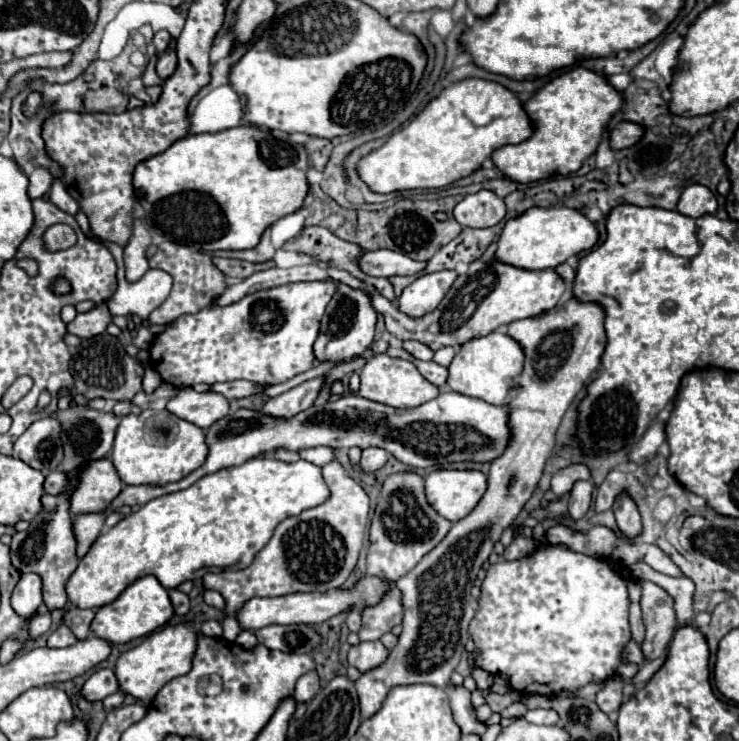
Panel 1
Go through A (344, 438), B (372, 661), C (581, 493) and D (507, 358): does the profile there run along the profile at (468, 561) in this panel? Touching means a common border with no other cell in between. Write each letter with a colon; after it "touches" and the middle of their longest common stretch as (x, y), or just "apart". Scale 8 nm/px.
A: touches (508, 432)
B: touches (379, 665)
C: apart
D: touches (522, 364)

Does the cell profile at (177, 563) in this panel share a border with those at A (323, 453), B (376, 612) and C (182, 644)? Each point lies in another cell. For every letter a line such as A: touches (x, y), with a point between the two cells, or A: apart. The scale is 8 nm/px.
A: touches (310, 462)
B: apart
C: apart

